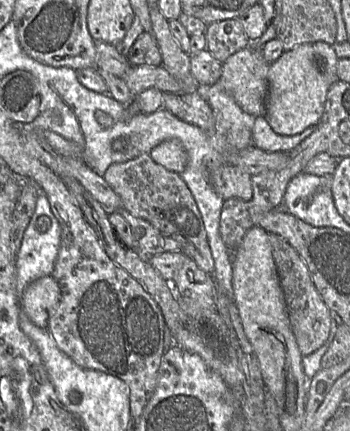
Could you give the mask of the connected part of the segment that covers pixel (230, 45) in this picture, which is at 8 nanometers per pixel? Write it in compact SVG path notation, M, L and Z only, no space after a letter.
M238 18L208 24L205 35L206 49L222 64L251 44Z

